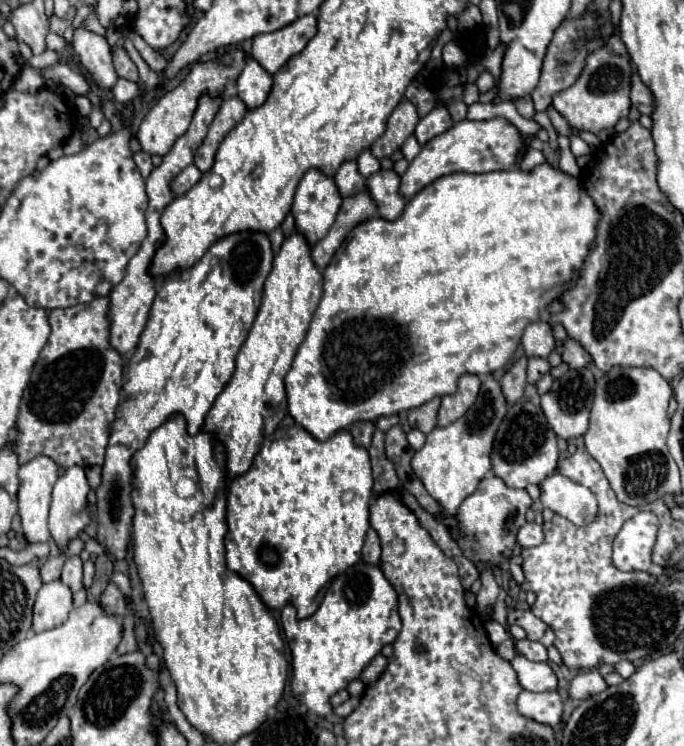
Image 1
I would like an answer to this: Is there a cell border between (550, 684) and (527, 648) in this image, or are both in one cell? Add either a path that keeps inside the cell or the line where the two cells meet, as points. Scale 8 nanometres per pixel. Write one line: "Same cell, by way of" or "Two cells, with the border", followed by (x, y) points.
Two cells, with the border (517, 653), (524, 656), (525, 659), (531, 661), (549, 661)

